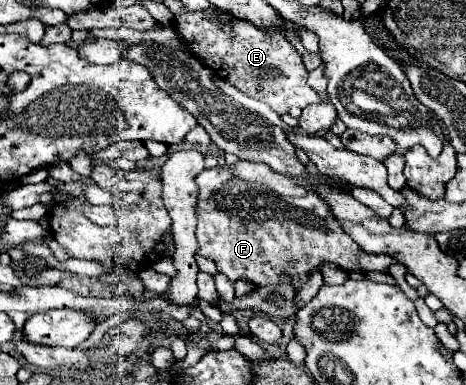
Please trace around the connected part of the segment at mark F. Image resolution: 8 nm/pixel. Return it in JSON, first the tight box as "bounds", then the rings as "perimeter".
{"bounds":[196,160,396,288],"perimeter":[[[240,160],[234,166],[216,166],[212,170],[204,170],[198,174],[196,180],[200,194],[198,194],[198,254],[204,258],[214,260],[218,272],[228,276],[232,282],[248,280],[254,286],[268,286],[288,280],[294,288],[300,288],[308,280],[310,270],[318,270],[322,262],[332,262],[344,270],[358,270],[364,274],[382,272],[388,274],[388,268],[396,264],[392,256],[378,256],[366,254],[346,232],[334,216],[330,216],[330,208],[326,202],[320,200],[316,192],[306,192],[306,188],[298,186],[292,178],[266,168],[266,164],[254,164]]]}

